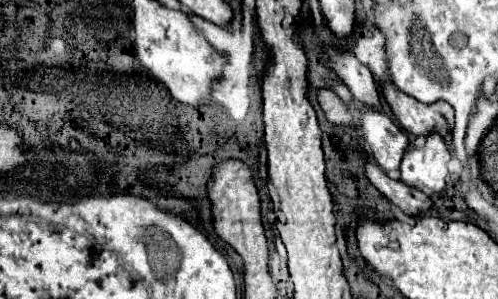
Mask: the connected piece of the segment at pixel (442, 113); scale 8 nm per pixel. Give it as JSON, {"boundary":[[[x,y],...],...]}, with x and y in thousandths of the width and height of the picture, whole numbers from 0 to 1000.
{"boundary":[[[789,278],[773,284],[773,331],[785,351],[789,385],[805,411],[805,425],[833,452],[857,458],[865,445],[882,445],[898,485],[906,485],[910,458],[910,358],[894,338],[849,351],[837,331],[805,311]]]}

